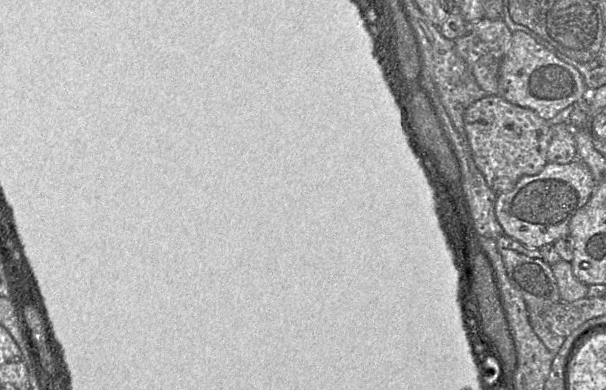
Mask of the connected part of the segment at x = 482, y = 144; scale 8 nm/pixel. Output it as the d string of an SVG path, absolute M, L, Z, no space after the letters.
M498 94L486 95L466 109L464 123L474 161L496 194L511 191L520 178L538 174L548 163L552 125L529 108L511 104Z

